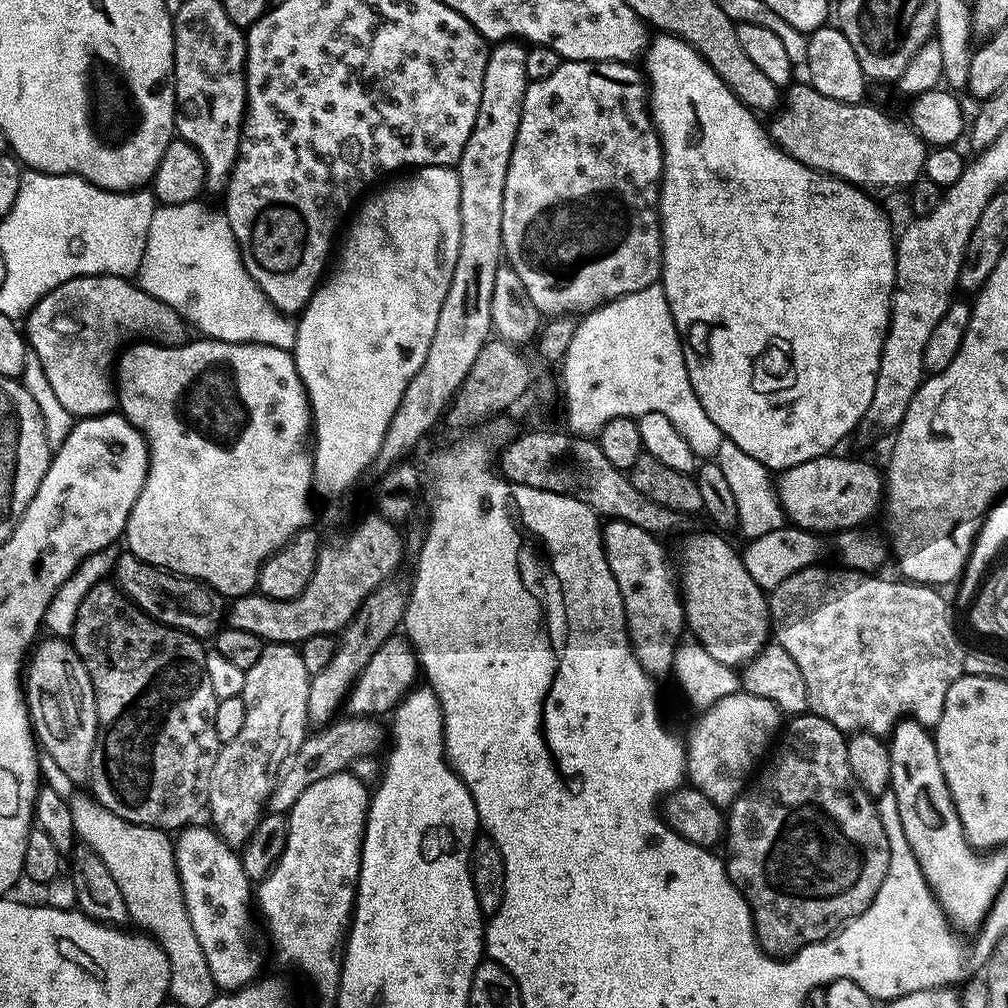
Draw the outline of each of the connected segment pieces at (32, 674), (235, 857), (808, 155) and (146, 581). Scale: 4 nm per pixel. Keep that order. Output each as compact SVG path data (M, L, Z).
M64 638L49 641L49 644L41 643L35 649L26 668L23 685L28 717L32 719L36 743L42 751L54 758L54 763L66 778L70 778L72 785L87 785L92 779L92 752L96 748L100 726L94 686L82 658L71 643Z
M185 827L180 838L175 839L178 878L194 934L198 934L198 946L206 954L206 966L210 966L217 989L237 992L261 975L260 967L264 964L259 950L248 944L252 912L254 916L254 884L248 879L237 849L231 848L211 827L196 827Z
M793 83L787 89L786 103L771 117L770 136L776 147L802 166L836 176L869 194L888 192L903 184L911 186L921 179L929 149L916 131L895 124L882 109L871 108L868 102L838 102L826 98L811 83L803 83Z
M125 551L116 560L114 583L150 619L189 632L197 638L215 637L225 623L225 597L210 585L203 584L200 580L189 580L187 576L178 576L174 572L165 572L163 568L156 568L145 560L138 559L132 552Z

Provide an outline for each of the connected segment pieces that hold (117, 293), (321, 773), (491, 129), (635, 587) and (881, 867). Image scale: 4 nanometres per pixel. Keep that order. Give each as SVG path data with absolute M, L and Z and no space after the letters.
M79 276L74 278L41 297L41 300L28 313L26 323L28 323L28 328L26 324L26 339L31 351L38 358L38 362L42 362L42 370L46 370L46 378L50 378L50 387L54 390L54 394L58 394L58 402L62 402L62 406L66 406L66 410L70 410L70 414L74 418L107 416L117 407L118 389L114 383L114 365L117 363L122 349L129 342L151 342L161 346L179 346L189 339L188 332L190 333L189 325L173 308L158 302L153 296L143 292L131 279L122 276Z
M343 718L313 731L302 742L296 760L274 793L275 811L280 814L287 813L290 806L306 790L306 786L314 786L314 782L322 778L330 778L330 774L351 769L353 762L360 756L372 756L379 753L380 739L385 739L386 728L380 725L376 718Z
M500 42L488 53L488 65L482 78L482 102L478 110L478 118L474 122L474 130L470 142L466 142L466 150L462 150L462 158L458 165L460 173L460 189L462 202L462 238L458 246L458 262L454 266L454 274L450 278L450 290L442 302L442 310L438 314L438 326L434 338L430 342L430 354L413 378L412 385L406 390L400 409L392 419L392 428L384 440L382 450L374 465L377 473L383 474L391 470L395 464L407 461L408 456L420 444L420 439L445 419L446 413L456 392L466 382L466 374L482 354L482 346L487 344L493 335L492 319L490 318L490 298L494 298L494 278L498 275L504 260L502 246L502 190L506 190L506 170L510 166L510 154L514 150L514 142L518 134L518 122L522 118L522 102L529 86L526 74L526 58L528 48L520 42Z
M609 519L603 525L602 535L610 574L614 574L614 582L618 582L632 652L641 666L653 677L660 678L663 672L673 671L676 649L682 643L680 635L686 632L686 613L677 569L676 572L672 569L672 560L659 539L630 522Z
M796 714L791 717L791 720L792 725L783 729L782 735L771 753L771 756L773 755L772 761L761 770L760 777L758 777L758 772L755 779L749 783L746 789L747 794L742 794L731 804L730 811L726 816L728 877L732 879L736 889L746 897L748 904L752 907L752 921L756 923L756 939L759 940L760 947L773 958L794 956L807 944L816 944L820 940L827 940L849 920L861 916L874 902L890 866L890 846L886 838L886 830L882 830L882 822L873 797L869 796L866 790L862 790L862 786L856 781L850 770L848 742L845 733L839 732L826 718L815 714Z

